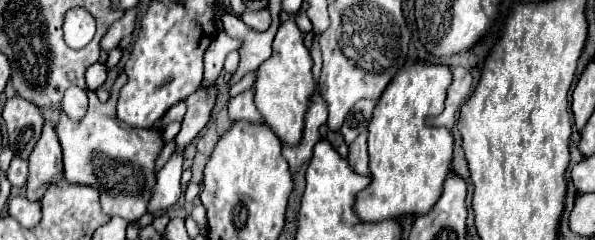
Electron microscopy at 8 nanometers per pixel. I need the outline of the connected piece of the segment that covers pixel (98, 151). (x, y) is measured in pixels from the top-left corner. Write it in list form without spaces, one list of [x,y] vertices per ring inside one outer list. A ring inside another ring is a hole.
[[[125,74],[117,78],[113,94],[105,104],[101,104],[95,94],[89,94],[87,114],[75,122],[61,112],[55,128],[63,146],[65,178],[73,184],[99,184],[99,188],[103,190],[103,212],[133,222],[147,212],[147,202],[155,184],[153,168],[163,148],[163,140],[157,130],[139,130],[117,120],[115,90],[119,90],[123,84]]]

